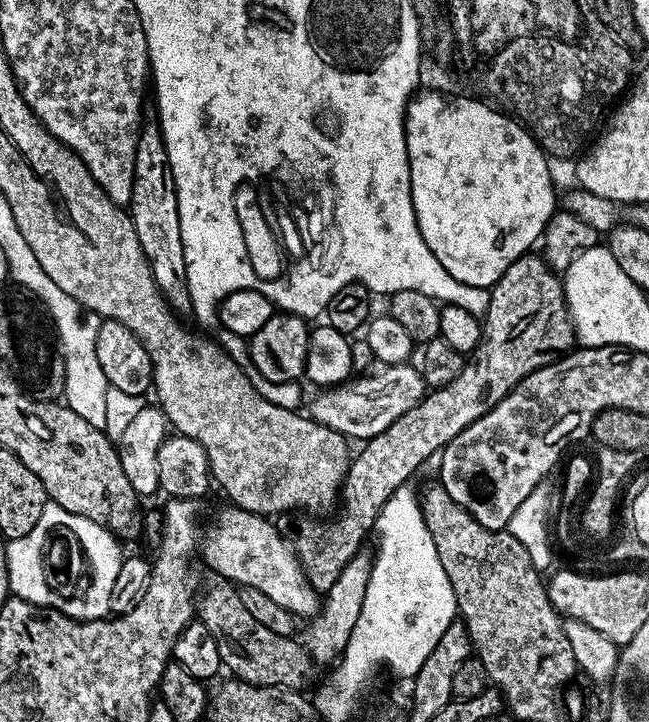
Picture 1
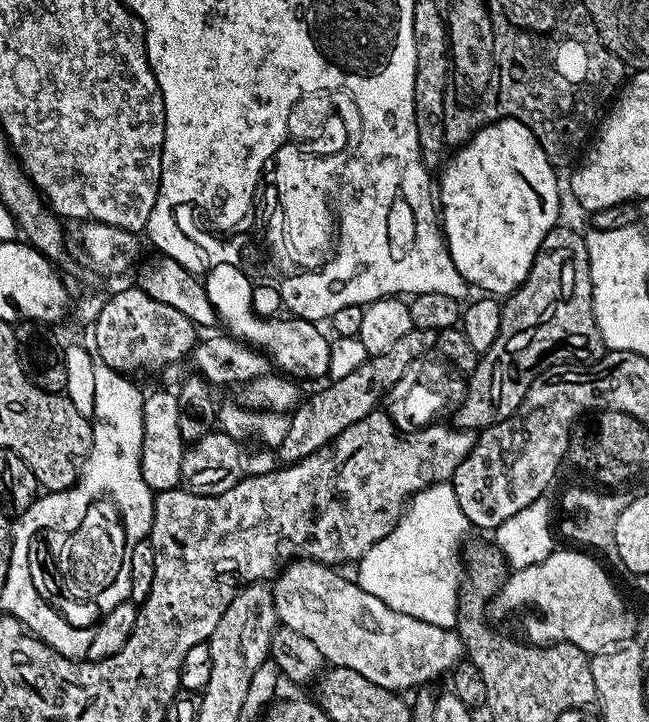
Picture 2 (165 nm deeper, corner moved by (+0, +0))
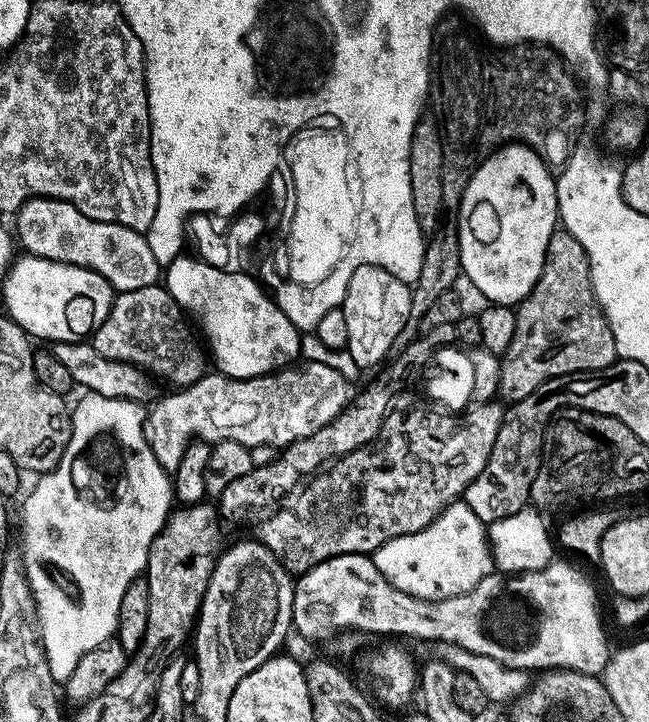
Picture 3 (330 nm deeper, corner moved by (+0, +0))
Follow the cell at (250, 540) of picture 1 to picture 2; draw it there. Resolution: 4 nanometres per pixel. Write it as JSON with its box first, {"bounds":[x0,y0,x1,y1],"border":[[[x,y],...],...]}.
{"bounds":[270,558,465,694],"border":[[[303,558],[293,561],[293,564],[285,563],[270,584],[277,621],[283,627],[298,630],[298,634],[310,638],[310,642],[314,642],[314,646],[322,650],[329,665],[358,670],[358,674],[362,674],[362,678],[370,678],[374,686],[404,694],[407,693],[407,688],[416,690],[421,686],[428,686],[431,680],[443,672],[444,675],[451,673],[465,655],[459,632],[442,626],[430,626],[430,622],[422,622],[418,618],[410,618],[410,614],[398,614],[398,610],[390,610],[390,606],[386,606],[382,598],[366,594],[366,590],[362,590],[355,579],[347,580],[346,577],[339,576],[335,567]]]}

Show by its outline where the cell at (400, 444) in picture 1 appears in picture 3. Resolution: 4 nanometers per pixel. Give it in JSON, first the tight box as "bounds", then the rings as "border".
{"bounds":[499,226,617,406],"border":[[[562,226],[557,227],[550,234],[548,256],[544,260],[544,269],[538,282],[532,287],[532,293],[520,301],[516,308],[514,342],[510,342],[510,350],[506,350],[506,354],[500,357],[499,399],[508,406],[517,404],[522,402],[522,398],[534,394],[534,390],[538,390],[538,386],[542,386],[547,380],[572,376],[576,372],[601,372],[603,368],[615,364],[617,359],[614,334],[592,289],[586,250],[582,250],[582,242],[578,242],[574,234],[570,234]]]}

